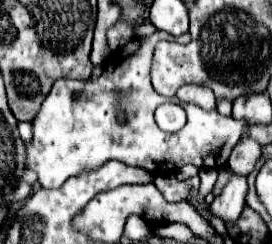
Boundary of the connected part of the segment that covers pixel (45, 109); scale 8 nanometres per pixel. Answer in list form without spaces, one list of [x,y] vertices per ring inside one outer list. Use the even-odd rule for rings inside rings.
[[[157,30],[147,38],[137,38],[137,42],[133,38],[107,58],[99,78],[89,82],[61,78],[53,84],[33,120],[33,140],[27,146],[27,168],[37,172],[43,188],[59,188],[67,178],[81,174],[81,170],[99,168],[109,160],[145,168],[153,174],[173,172],[185,164],[193,164],[197,168],[227,166],[233,146],[247,130],[245,120],[235,120],[233,116],[223,116],[217,110],[205,110],[197,104],[173,98],[173,102],[187,112],[187,124],[175,134],[163,132],[155,124],[155,108],[169,102],[153,90],[149,78],[153,48],[159,40],[177,40],[179,44],[187,44],[191,36],[183,34],[175,38]],[[73,94],[81,94],[81,98],[73,100]],[[119,112],[125,114],[125,122],[119,122]]]

